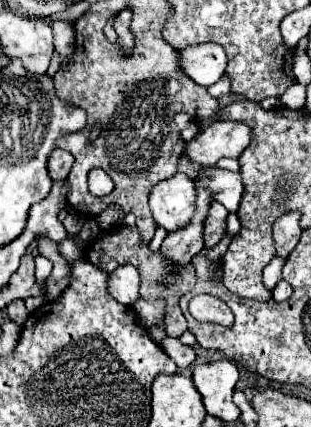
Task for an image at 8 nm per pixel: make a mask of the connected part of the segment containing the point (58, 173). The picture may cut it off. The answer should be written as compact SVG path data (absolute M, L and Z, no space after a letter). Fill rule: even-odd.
M53 149L51 155L49 155L49 161L47 161L47 171L49 171L49 177L53 181L59 181L59 179L67 179L69 171L71 171L71 165L73 165L73 155L65 149Z

